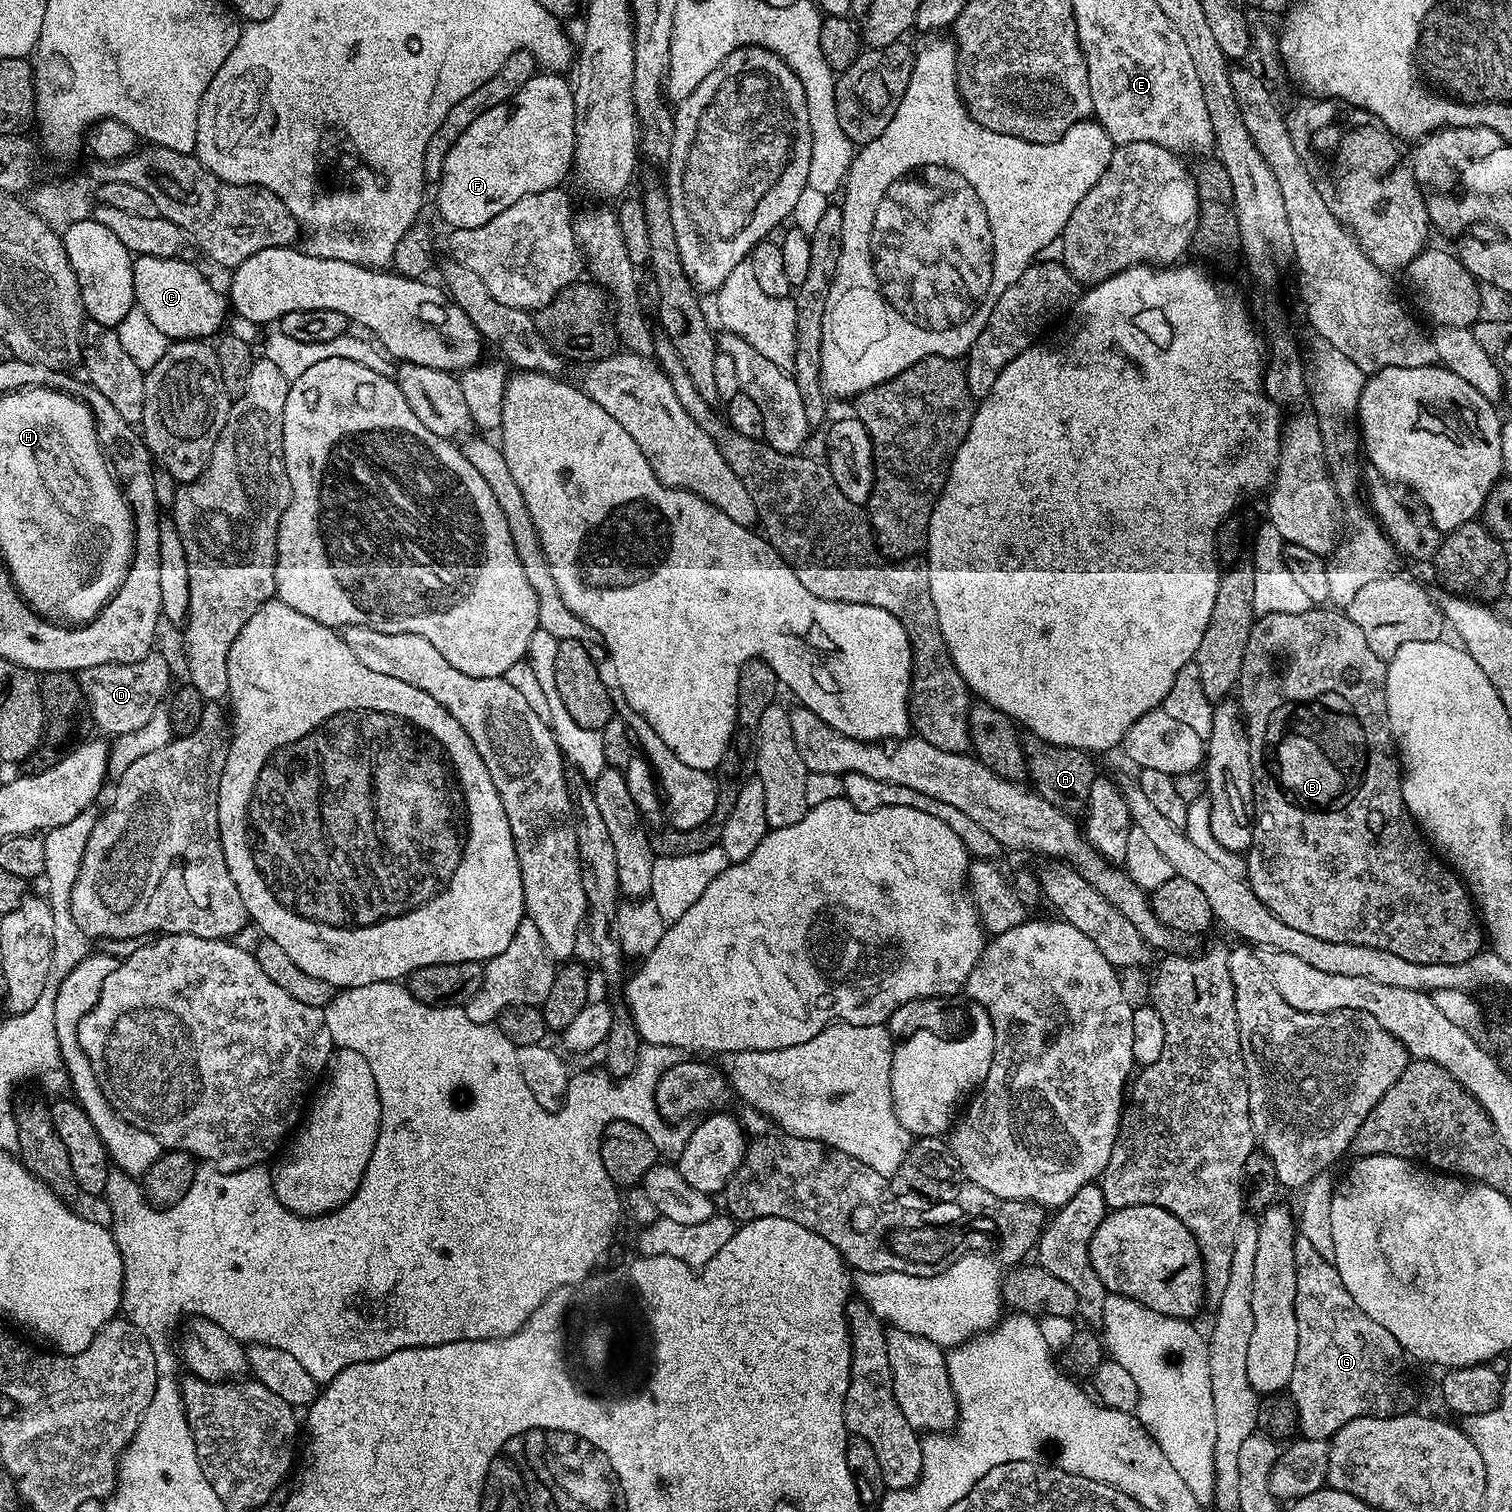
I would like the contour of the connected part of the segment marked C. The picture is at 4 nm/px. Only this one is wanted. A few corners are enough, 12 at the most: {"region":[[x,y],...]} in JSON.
{"region":[[136,256],[135,305],[169,341],[212,338],[226,300],[184,258]]}

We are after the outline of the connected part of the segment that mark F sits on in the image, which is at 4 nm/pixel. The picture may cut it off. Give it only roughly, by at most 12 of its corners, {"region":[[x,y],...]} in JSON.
{"region":[[537,74],[450,146],[436,204],[486,226],[574,168],[572,84]]}

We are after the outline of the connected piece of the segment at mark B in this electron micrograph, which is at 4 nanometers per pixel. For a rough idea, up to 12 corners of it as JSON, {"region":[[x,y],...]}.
{"region":[[1266,614],[1238,681],[1246,879],[1286,926],[1461,964],[1486,936],[1402,798],[1388,665]]}

